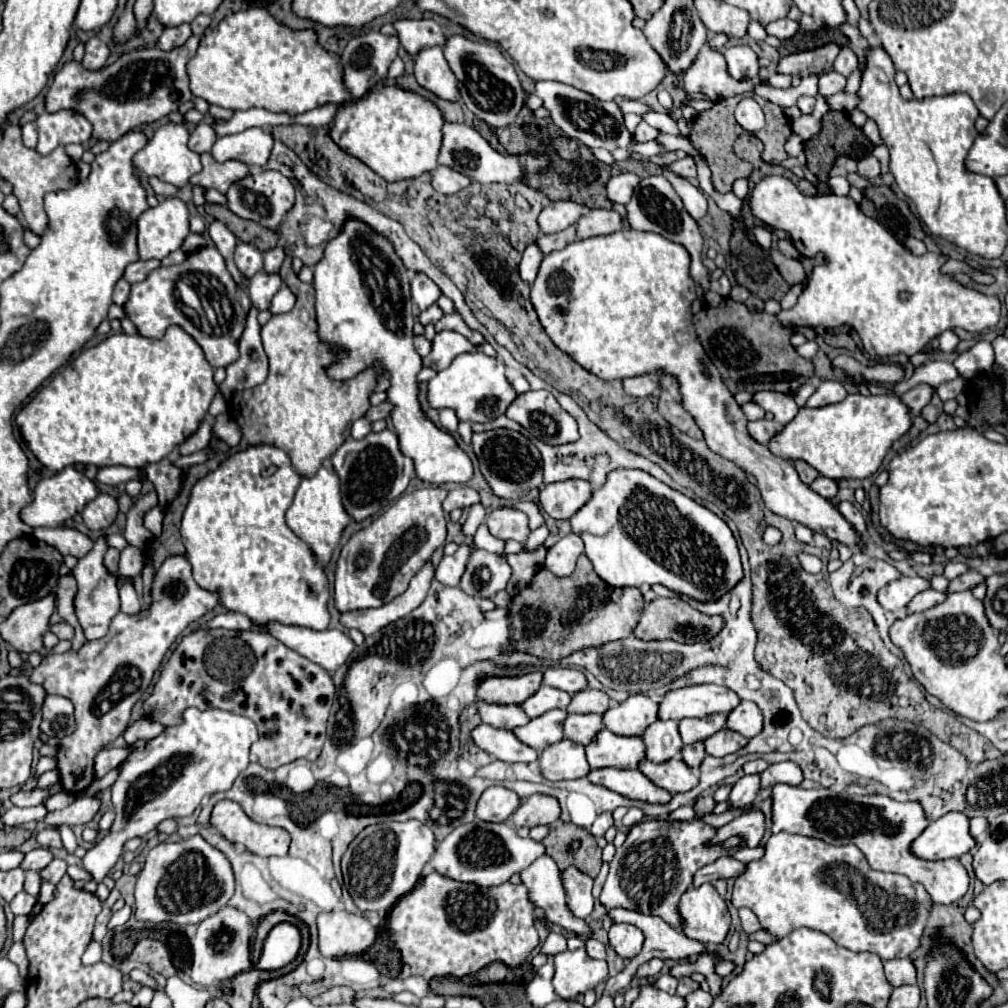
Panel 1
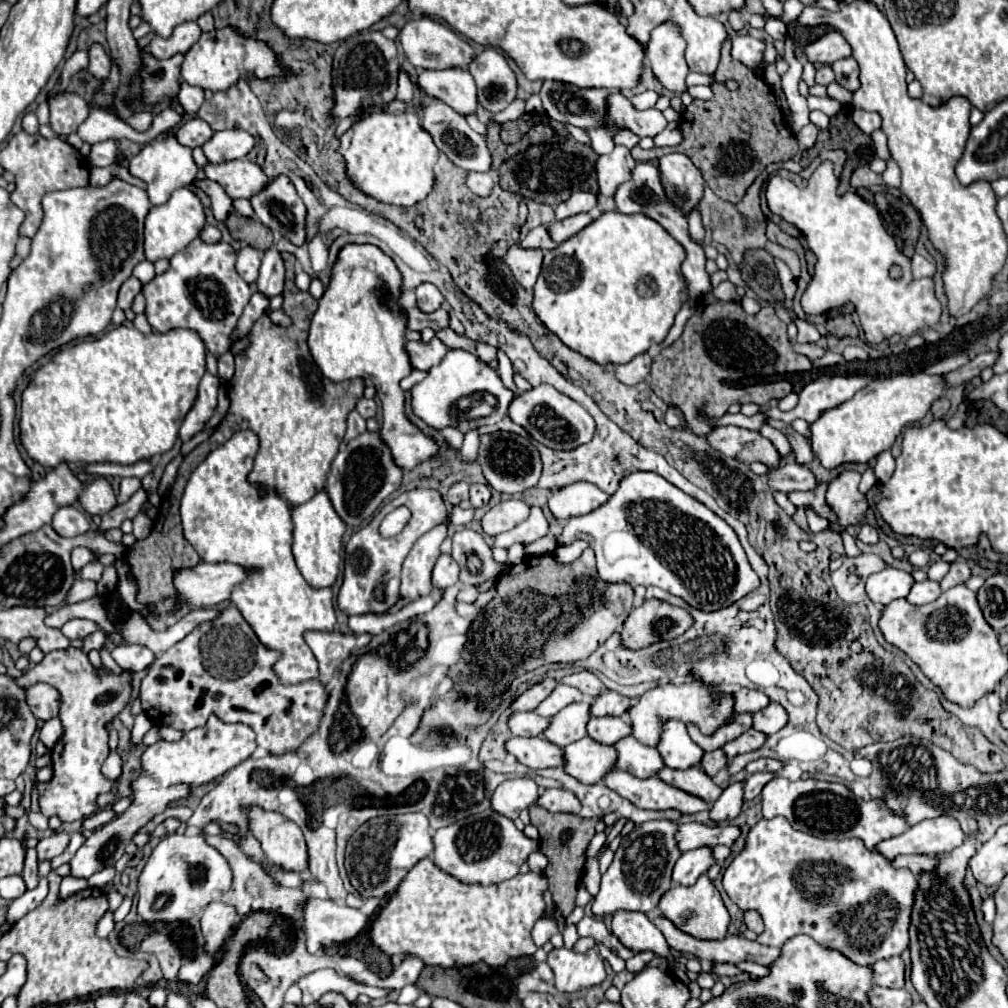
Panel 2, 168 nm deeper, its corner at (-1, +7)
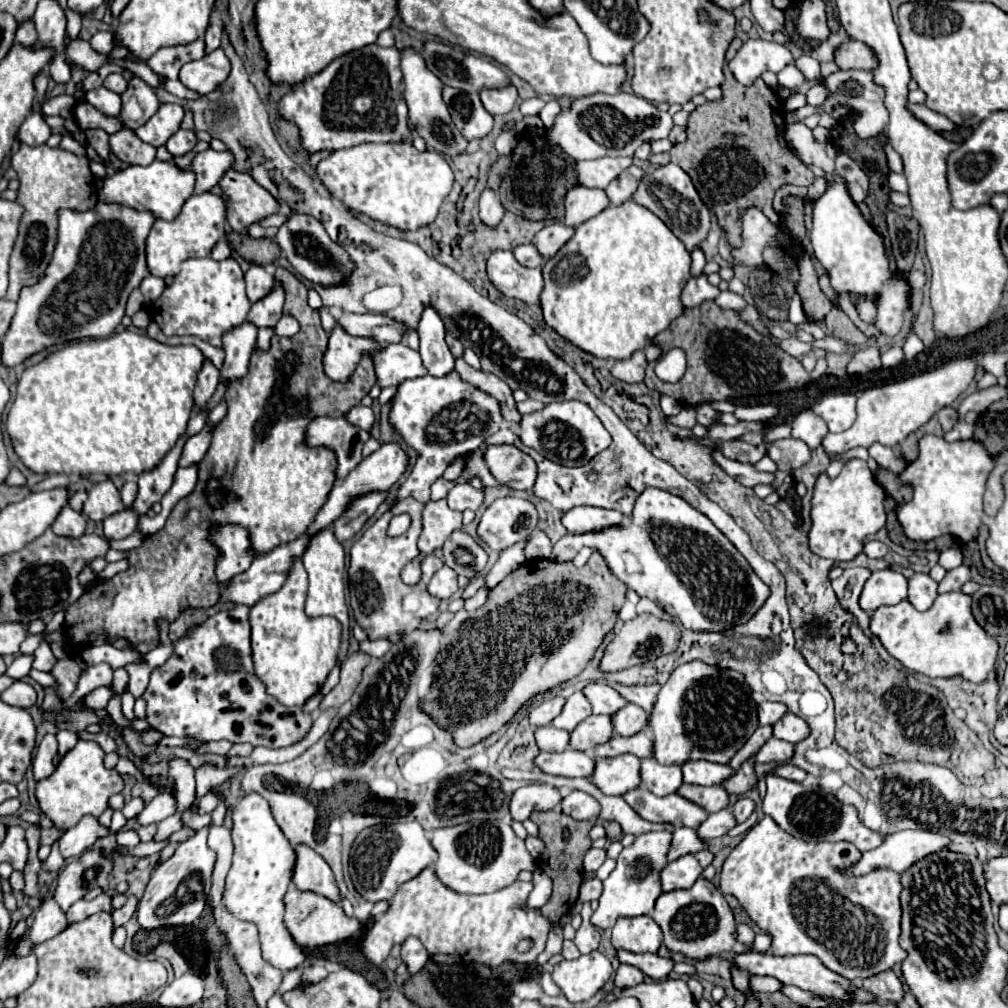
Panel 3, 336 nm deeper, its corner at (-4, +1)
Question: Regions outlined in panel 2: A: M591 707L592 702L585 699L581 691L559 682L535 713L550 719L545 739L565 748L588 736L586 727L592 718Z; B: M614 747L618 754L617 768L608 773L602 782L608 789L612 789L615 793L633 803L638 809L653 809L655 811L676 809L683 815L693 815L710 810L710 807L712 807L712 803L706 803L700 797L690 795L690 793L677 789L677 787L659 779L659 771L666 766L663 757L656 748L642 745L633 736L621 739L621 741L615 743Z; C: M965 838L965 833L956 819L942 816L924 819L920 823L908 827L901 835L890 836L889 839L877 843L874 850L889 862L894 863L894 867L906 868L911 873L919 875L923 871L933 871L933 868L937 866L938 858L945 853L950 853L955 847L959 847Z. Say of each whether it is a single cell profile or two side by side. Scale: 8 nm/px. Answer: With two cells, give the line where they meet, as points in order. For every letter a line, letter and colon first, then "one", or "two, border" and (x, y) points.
A: two, border (584, 699), (572, 702), (550, 719)
B: two, border (617, 768), (626, 770), (638, 778), (657, 776)
C: two, border (938, 857), (936, 855), (916, 853), (900, 854), (893, 862)

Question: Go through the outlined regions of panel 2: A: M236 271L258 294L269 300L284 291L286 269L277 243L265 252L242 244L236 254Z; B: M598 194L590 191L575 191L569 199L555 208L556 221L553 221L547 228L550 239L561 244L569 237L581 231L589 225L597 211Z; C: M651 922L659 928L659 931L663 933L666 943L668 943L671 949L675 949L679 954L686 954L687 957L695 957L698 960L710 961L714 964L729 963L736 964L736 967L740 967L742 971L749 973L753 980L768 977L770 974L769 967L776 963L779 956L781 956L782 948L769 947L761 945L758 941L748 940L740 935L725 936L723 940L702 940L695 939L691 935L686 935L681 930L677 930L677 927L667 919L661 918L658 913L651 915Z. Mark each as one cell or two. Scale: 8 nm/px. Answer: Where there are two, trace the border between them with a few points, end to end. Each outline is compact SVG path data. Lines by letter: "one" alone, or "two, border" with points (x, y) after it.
A: two, border (263, 252), (258, 277), (253, 285)
B: two, border (592, 212), (587, 211), (573, 214), (557, 220)
C: two, border (736, 964), (742, 961), (751, 961), (768, 968)

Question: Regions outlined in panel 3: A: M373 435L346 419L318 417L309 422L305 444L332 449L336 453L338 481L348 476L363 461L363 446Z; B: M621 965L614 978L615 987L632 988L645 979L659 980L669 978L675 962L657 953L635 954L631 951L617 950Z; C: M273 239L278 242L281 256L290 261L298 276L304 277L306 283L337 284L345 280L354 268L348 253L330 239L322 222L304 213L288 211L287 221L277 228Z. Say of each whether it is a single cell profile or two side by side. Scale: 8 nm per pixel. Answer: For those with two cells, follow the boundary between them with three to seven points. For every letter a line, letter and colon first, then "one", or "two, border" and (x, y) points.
A: one
B: two, border (621, 964), (632, 964), (646, 978)
C: one

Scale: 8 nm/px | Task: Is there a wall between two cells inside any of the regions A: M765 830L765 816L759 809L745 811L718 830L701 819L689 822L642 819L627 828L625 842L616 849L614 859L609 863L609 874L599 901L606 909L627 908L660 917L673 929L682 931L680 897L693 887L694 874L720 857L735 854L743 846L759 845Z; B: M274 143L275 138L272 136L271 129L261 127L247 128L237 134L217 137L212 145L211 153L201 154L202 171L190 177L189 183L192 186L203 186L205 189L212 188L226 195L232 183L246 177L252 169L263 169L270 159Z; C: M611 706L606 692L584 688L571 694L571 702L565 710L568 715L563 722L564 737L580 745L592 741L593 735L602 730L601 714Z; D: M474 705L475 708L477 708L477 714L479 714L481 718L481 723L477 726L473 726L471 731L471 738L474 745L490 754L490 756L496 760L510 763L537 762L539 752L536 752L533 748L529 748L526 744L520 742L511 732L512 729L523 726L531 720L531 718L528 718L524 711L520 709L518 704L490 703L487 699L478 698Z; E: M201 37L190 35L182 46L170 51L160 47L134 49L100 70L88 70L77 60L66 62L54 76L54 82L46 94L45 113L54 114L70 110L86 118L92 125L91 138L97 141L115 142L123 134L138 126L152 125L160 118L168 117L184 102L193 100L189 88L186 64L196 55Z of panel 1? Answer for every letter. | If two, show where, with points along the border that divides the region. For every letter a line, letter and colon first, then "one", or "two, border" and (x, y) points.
A: two, border (717, 830), (710, 839), (713, 842), (738, 834), (743, 840), (743, 845)
B: two, border (211, 152), (211, 155), (218, 161), (239, 159), (252, 168)
C: two, border (568, 713), (594, 712), (600, 714)
D: two, border (481, 723), (484, 722), (503, 727), (510, 731)
E: one

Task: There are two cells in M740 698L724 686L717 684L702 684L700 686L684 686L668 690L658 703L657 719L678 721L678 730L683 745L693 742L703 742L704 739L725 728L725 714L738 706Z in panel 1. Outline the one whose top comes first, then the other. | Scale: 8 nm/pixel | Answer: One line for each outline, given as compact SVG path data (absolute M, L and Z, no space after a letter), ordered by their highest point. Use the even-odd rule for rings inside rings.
M702 684L668 690L658 703L657 719L679 721L682 718L704 718L710 714L728 714L740 698L724 686Z
M710 714L704 718L682 718L678 721L678 730L683 745L703 742L704 739L725 728L725 715Z

